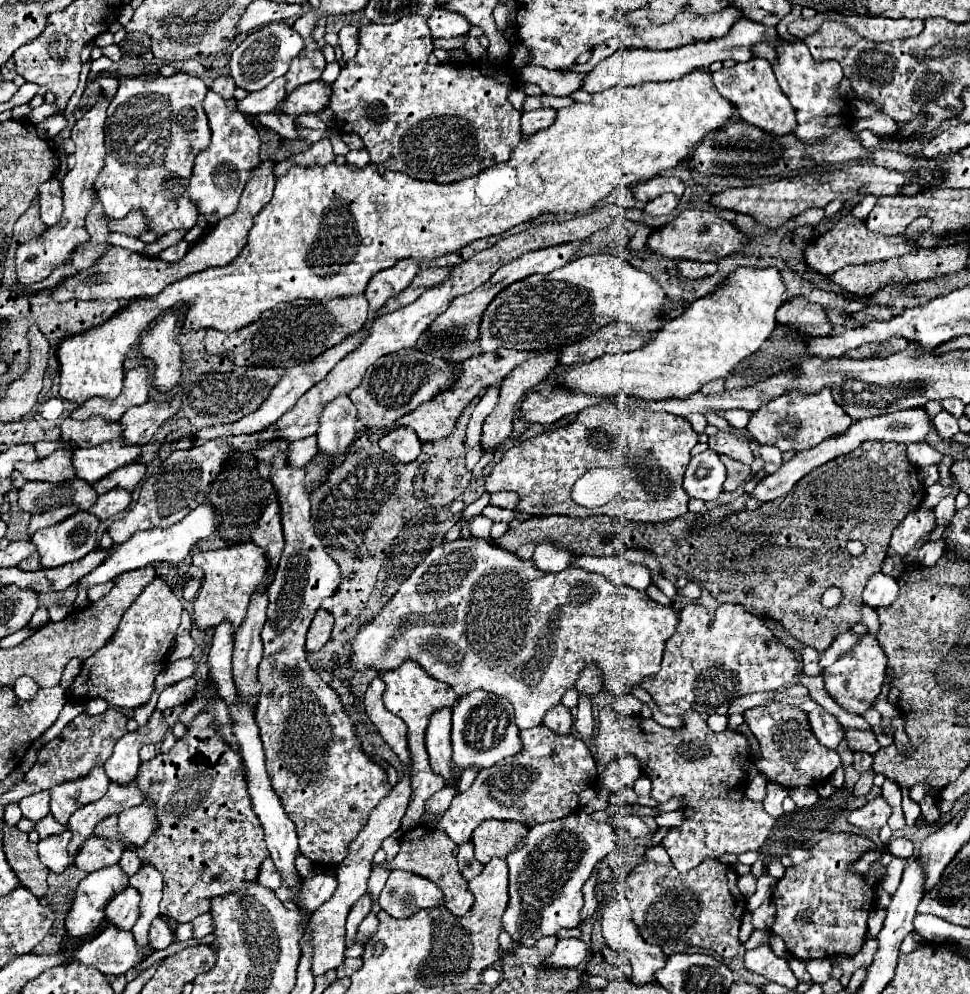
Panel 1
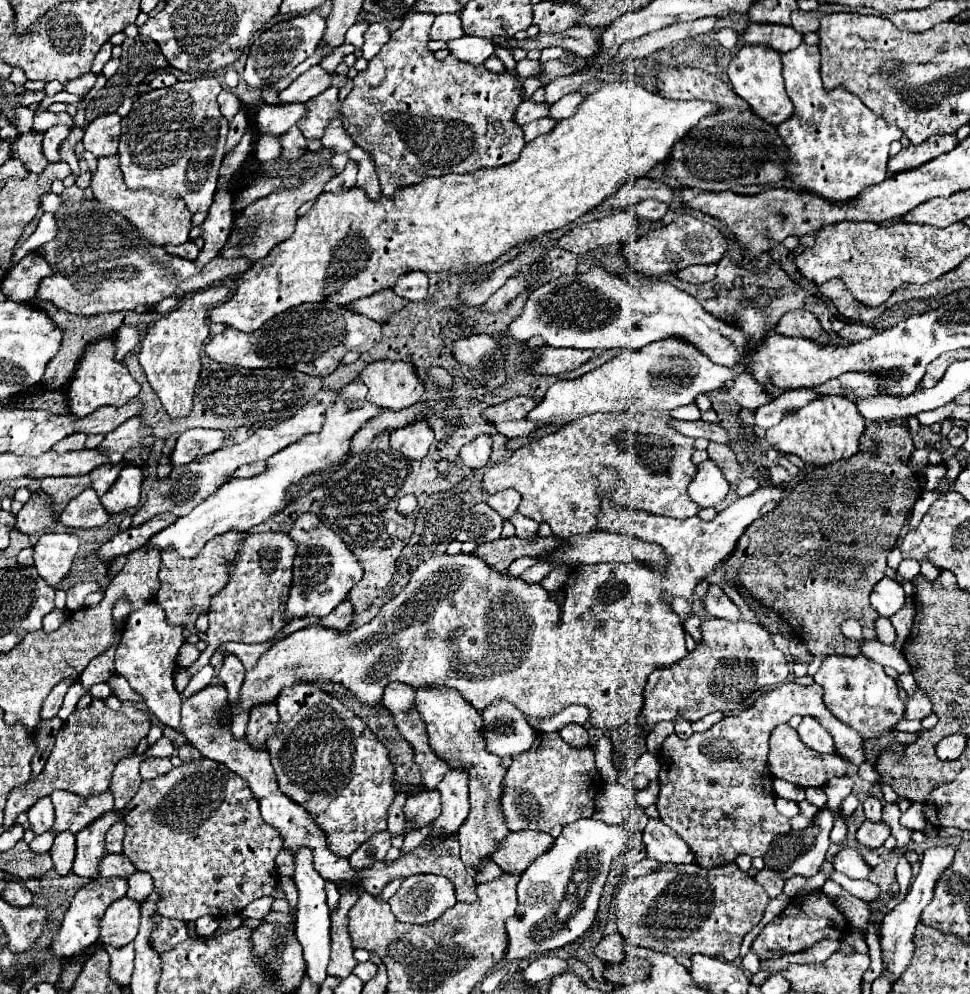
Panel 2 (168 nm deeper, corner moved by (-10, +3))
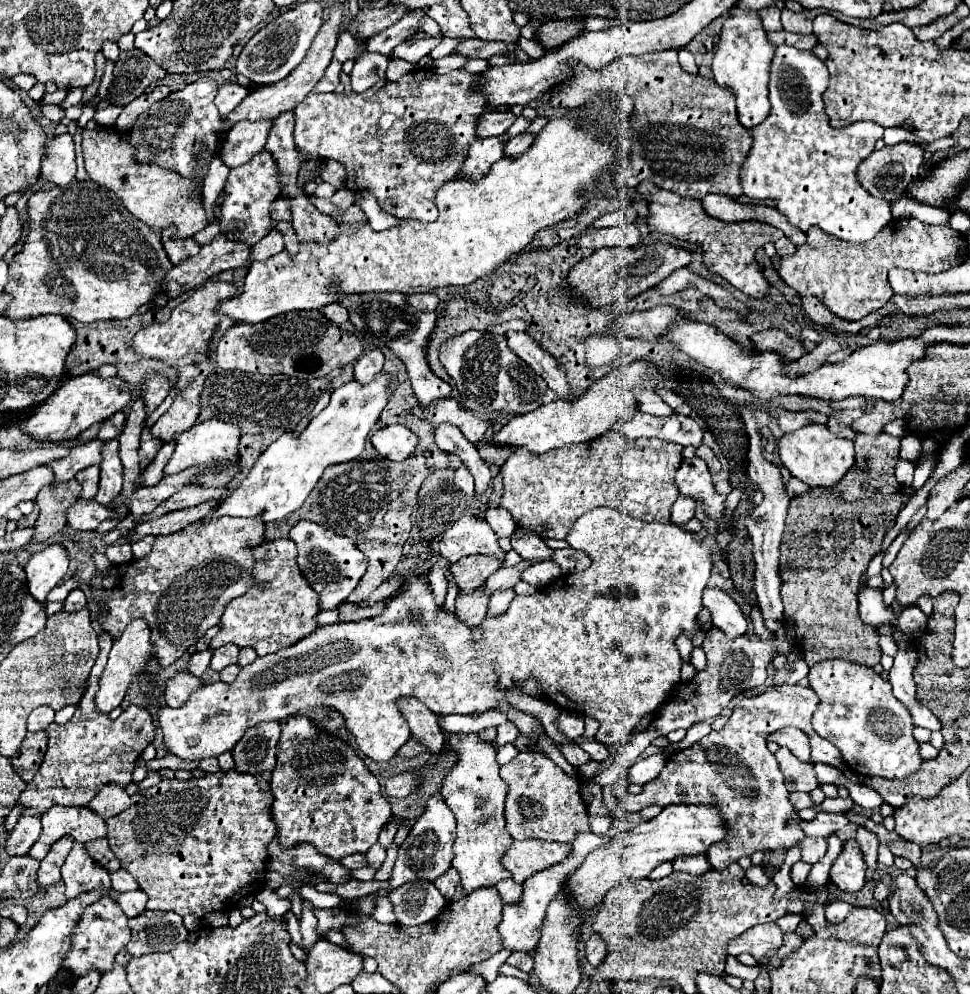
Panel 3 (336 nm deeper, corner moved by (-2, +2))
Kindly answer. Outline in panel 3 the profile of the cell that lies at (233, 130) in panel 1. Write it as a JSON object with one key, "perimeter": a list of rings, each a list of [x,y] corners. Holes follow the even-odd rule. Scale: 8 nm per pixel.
{"perimeter":[[[224,82],[224,84],[220,84],[218,96],[216,96],[214,102],[216,102],[220,114],[226,116],[226,114],[230,114],[248,94],[250,94],[250,88],[246,88],[246,86],[242,86],[242,84]]]}

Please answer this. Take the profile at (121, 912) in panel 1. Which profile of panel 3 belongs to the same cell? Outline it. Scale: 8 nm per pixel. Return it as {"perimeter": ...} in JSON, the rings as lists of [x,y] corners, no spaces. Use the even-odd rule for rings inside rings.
{"perimeter":[[[100,898],[98,902],[88,906],[88,910],[84,910],[78,924],[74,926],[72,946],[64,958],[62,970],[74,974],[76,978],[82,978],[82,974],[92,972],[92,970],[106,974],[108,970],[112,970],[116,954],[128,944],[128,938],[130,938],[128,918],[122,912],[122,908],[118,906],[118,902],[114,902],[112,898]]]}

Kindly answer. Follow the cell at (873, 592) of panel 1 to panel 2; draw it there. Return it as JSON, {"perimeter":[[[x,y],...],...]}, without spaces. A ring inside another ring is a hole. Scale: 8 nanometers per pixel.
{"perimeter":[[[884,577],[874,585],[870,601],[872,601],[872,607],[878,611],[878,615],[892,617],[898,609],[902,609],[906,601],[906,593],[898,581]]]}

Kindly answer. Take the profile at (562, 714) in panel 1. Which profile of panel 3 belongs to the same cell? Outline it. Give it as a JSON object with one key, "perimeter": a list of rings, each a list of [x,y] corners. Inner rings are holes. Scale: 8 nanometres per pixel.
{"perimeter":[[[564,744],[562,746],[562,754],[574,768],[580,768],[582,764],[590,762],[590,756],[584,750],[580,750],[576,744]]]}

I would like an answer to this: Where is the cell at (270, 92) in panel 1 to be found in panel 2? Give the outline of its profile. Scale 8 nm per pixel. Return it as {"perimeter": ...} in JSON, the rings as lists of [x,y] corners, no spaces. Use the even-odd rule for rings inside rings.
{"perimeter":[[[310,67],[306,73],[298,75],[286,89],[278,93],[278,103],[288,105],[296,101],[310,101],[330,87],[330,73],[320,67]]]}

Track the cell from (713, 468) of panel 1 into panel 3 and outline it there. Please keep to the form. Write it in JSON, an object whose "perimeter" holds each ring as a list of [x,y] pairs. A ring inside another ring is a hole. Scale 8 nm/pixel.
{"perimeter":[[[678,498],[676,504],[672,506],[670,522],[678,524],[678,526],[684,526],[694,516],[694,510],[696,510],[696,500],[692,500],[692,498]]]}

